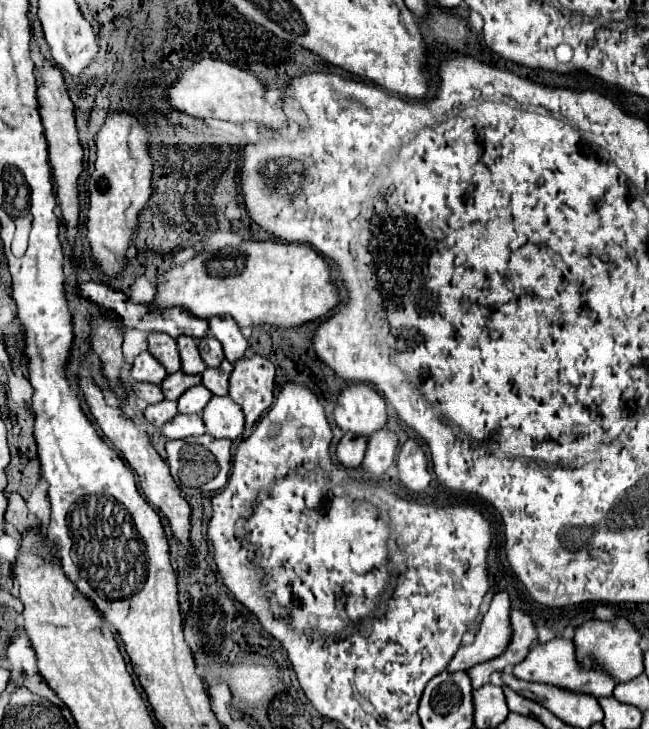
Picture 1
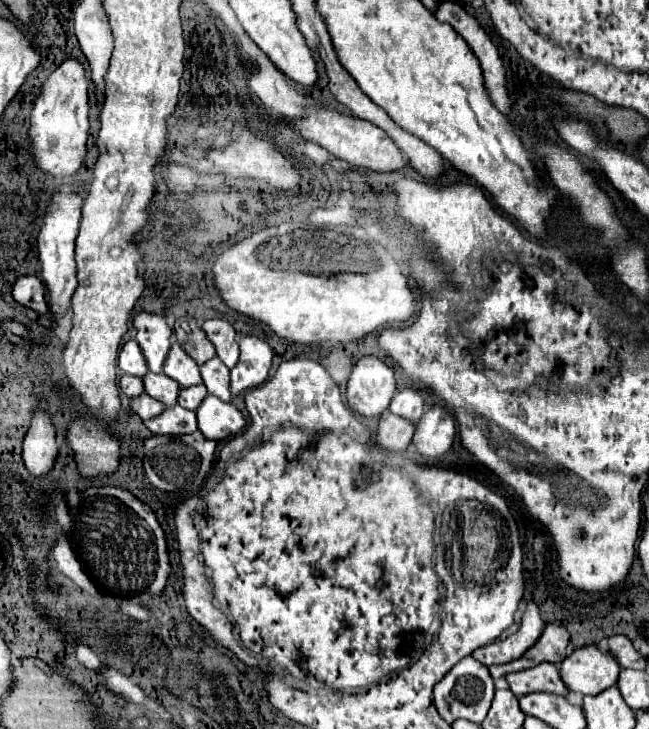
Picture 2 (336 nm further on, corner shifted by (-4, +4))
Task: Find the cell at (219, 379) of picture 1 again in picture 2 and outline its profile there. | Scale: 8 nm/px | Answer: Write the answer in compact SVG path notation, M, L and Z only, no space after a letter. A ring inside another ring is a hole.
M217 356L201 366L201 376L203 376L203 384L207 386L209 394L213 394L225 402L231 400L229 368Z

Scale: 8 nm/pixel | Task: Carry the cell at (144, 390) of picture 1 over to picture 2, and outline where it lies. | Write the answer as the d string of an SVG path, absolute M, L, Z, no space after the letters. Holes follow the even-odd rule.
M123 374L121 380L119 380L119 386L121 386L121 392L129 398L135 398L135 396L141 396L145 394L145 388L143 388L143 380L137 378L137 376L129 376L129 374Z

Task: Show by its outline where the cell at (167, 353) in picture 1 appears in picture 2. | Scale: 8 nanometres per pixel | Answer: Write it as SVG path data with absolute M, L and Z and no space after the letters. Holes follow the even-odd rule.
M139 314L133 320L137 330L137 342L145 354L151 372L163 370L163 360L171 348L173 328L167 324L165 316L159 314Z

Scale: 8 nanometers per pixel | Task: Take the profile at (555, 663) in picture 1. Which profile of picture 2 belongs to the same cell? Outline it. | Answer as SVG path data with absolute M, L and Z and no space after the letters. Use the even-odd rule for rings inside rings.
M543 662L543 664L537 664L535 668L507 674L505 678L509 682L511 692L517 698L529 692L549 692L549 694L559 694L559 696L569 694L567 686L561 682L557 666L551 662Z

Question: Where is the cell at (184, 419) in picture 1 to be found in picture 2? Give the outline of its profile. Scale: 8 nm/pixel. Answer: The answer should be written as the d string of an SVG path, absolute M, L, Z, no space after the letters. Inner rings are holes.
M179 404L173 408L167 408L163 414L159 414L157 418L145 420L143 422L153 434L171 434L171 436L179 436L179 434L189 434L197 430L197 420L195 420L195 412L181 408Z

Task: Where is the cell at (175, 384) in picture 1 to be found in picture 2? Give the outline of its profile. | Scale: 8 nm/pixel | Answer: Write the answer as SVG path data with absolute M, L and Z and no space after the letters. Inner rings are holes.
M149 372L147 376L143 376L143 384L145 384L145 392L157 400L161 400L167 408L177 404L177 396L181 392L179 384L175 384L175 380L171 380L169 376L163 374L153 374Z

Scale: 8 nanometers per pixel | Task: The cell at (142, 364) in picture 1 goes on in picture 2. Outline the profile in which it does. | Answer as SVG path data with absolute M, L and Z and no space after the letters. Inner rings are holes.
M135 340L123 344L119 352L119 368L125 374L139 376L139 378L147 374L147 360L143 360L143 352L139 352L139 344L135 344Z

